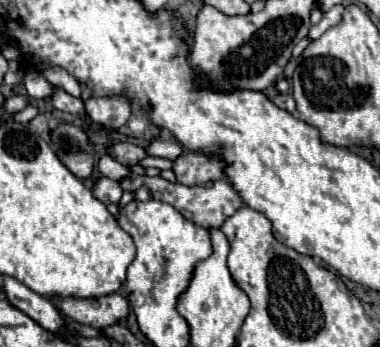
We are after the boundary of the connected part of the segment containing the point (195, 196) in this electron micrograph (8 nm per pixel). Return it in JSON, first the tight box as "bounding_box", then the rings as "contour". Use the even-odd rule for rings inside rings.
{"bounding_box":[121,175,243,229],"contour":[[[145,175],[139,177],[139,179],[135,179],[135,181],[131,177],[127,177],[127,179],[121,181],[121,187],[125,191],[139,189],[141,185],[147,185],[153,191],[153,197],[155,199],[173,205],[183,217],[195,221],[197,225],[201,225],[205,229],[221,227],[227,217],[231,217],[237,209],[243,207],[243,201],[241,201],[239,193],[233,189],[233,185],[227,179],[219,179],[211,187],[187,187],[187,185],[181,185],[181,183],[169,183],[163,177],[145,177]]]}

